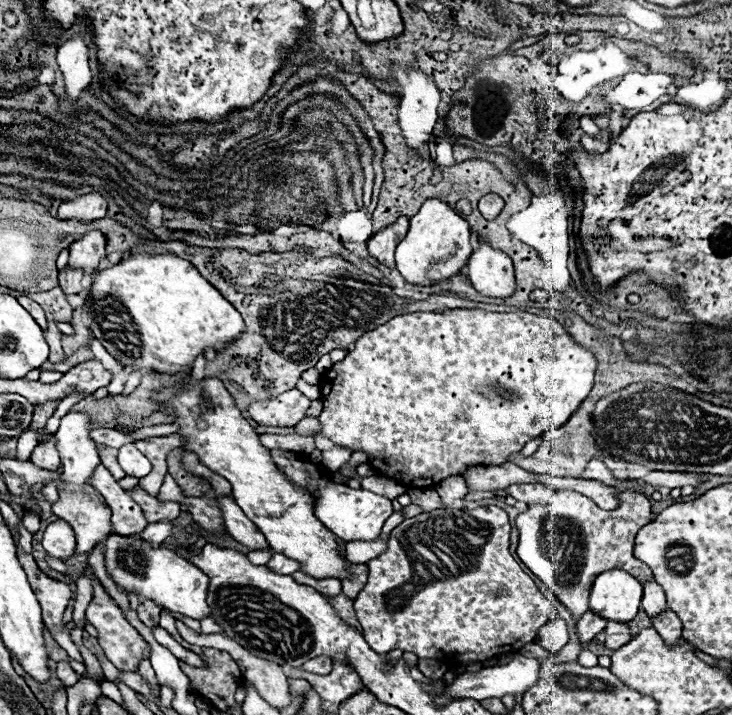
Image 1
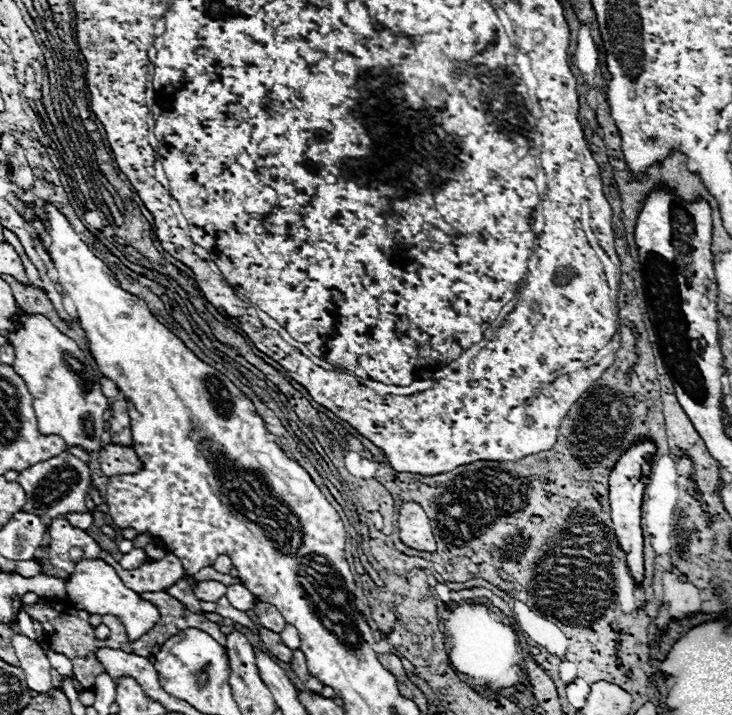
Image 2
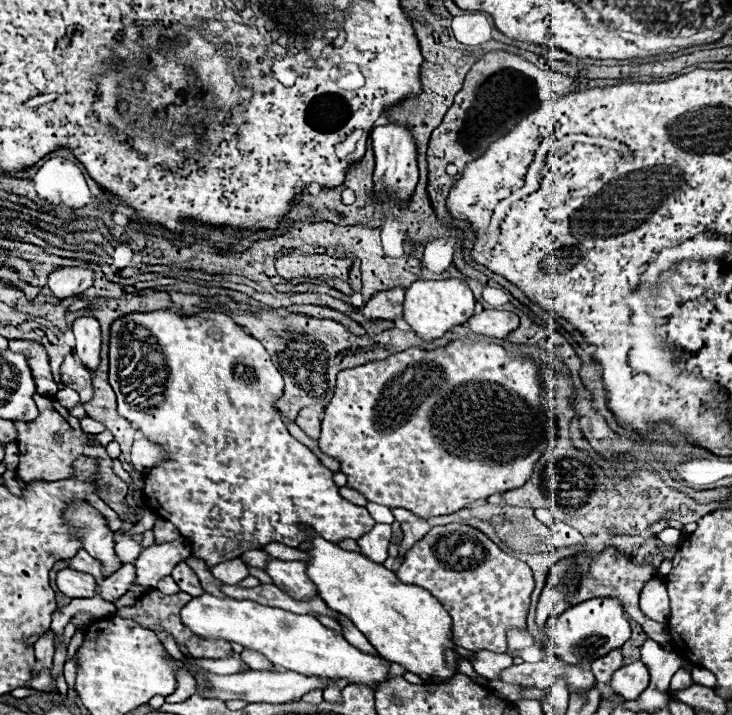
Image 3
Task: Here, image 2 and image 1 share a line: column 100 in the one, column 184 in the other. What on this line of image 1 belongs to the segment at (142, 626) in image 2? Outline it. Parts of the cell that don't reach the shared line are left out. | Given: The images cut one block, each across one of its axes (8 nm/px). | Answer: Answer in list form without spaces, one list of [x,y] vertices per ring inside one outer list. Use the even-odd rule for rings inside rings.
[[[112,534],[112,536],[108,536],[108,540],[104,544],[106,544],[104,566],[106,566],[108,574],[114,578],[114,582],[118,584],[118,588],[132,590],[138,596],[150,598],[156,604],[160,604],[172,612],[184,614],[188,618],[194,618],[194,620],[212,616],[212,608],[208,608],[208,602],[206,602],[206,592],[208,592],[210,580],[194,564],[190,564],[188,560],[184,560],[182,556],[178,556],[172,550],[148,548],[142,540],[132,538],[132,536]]]

